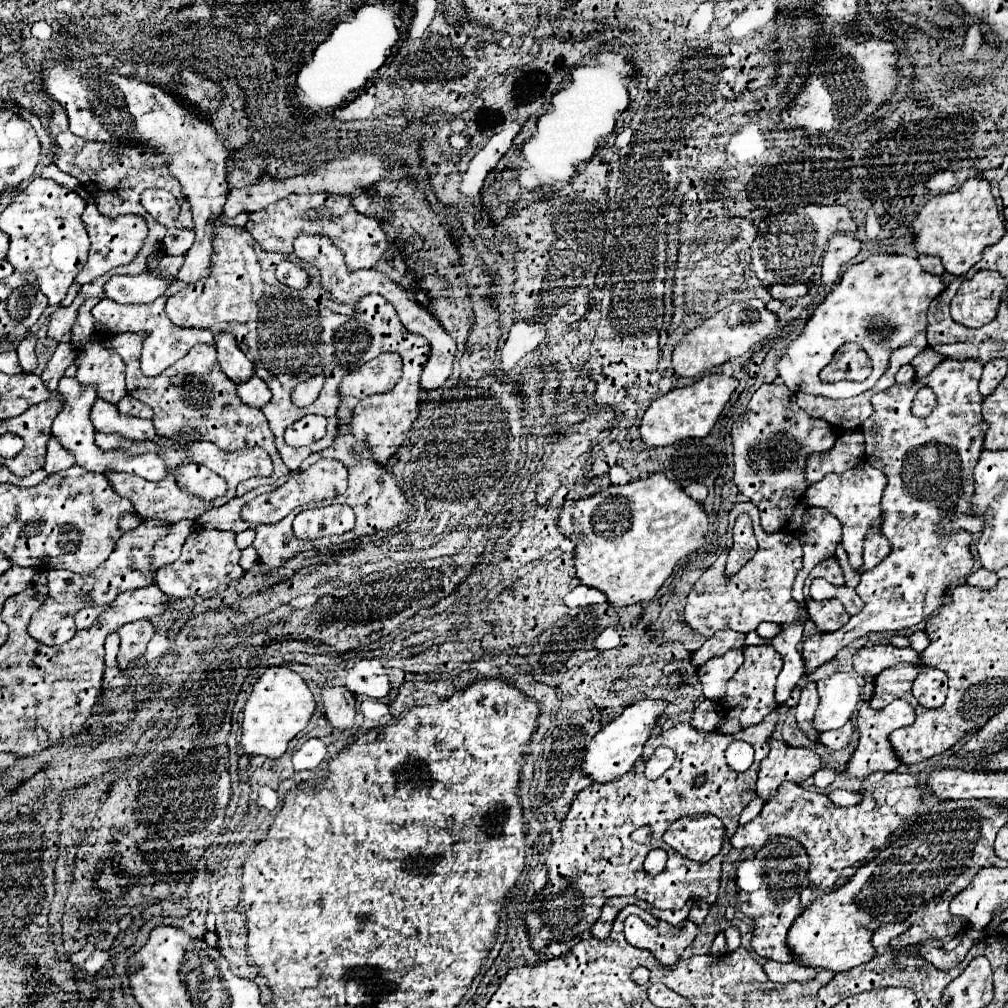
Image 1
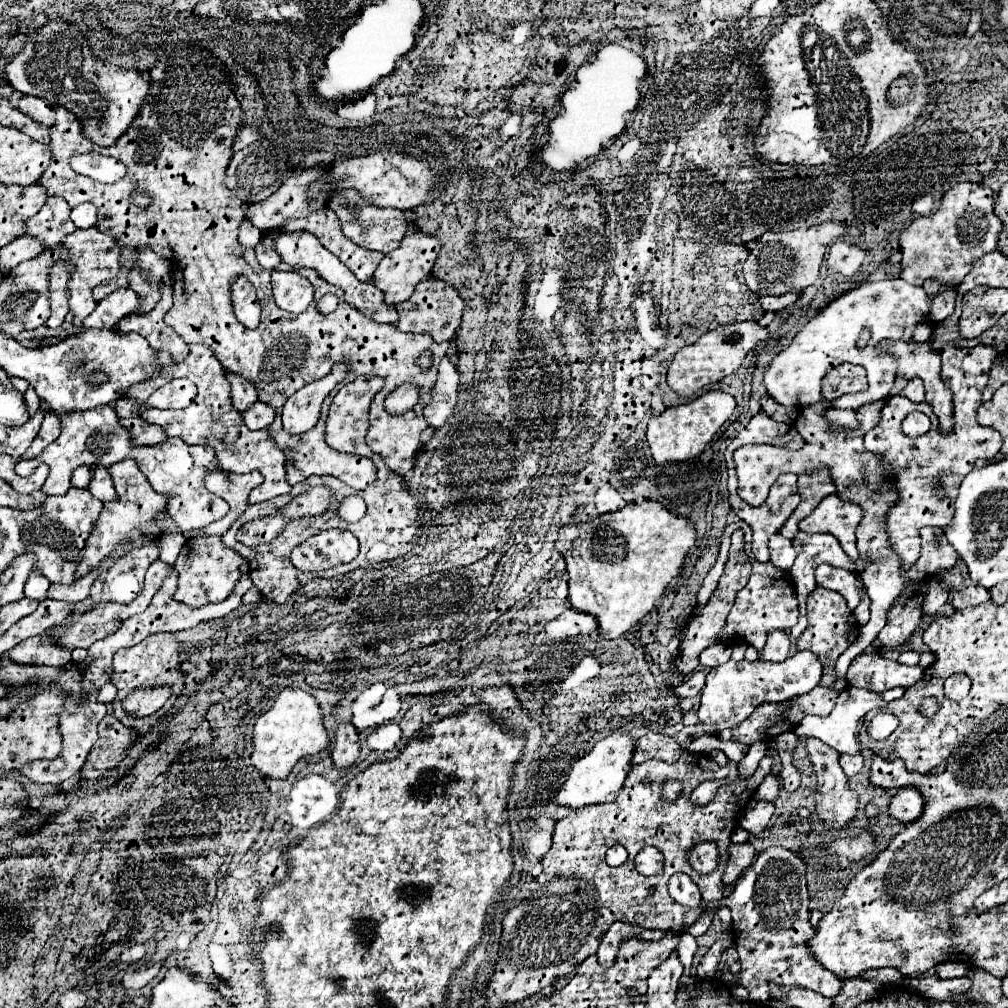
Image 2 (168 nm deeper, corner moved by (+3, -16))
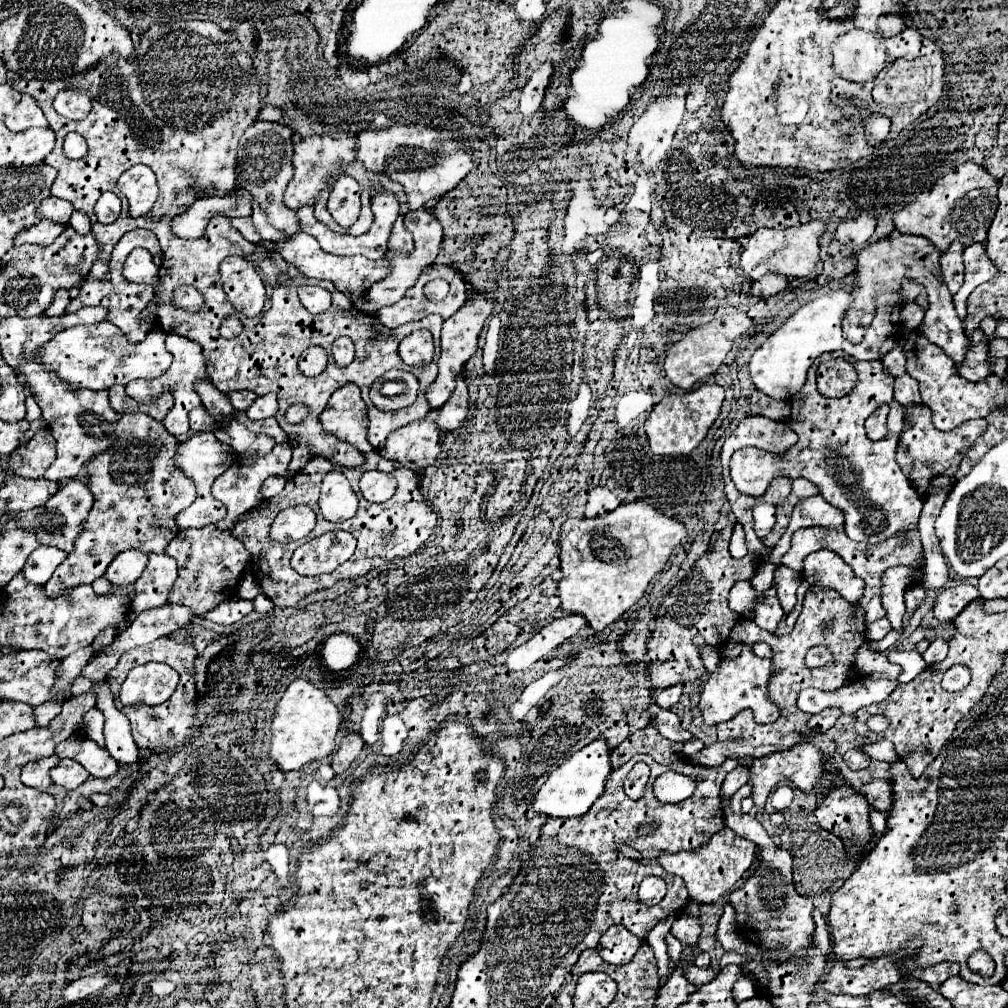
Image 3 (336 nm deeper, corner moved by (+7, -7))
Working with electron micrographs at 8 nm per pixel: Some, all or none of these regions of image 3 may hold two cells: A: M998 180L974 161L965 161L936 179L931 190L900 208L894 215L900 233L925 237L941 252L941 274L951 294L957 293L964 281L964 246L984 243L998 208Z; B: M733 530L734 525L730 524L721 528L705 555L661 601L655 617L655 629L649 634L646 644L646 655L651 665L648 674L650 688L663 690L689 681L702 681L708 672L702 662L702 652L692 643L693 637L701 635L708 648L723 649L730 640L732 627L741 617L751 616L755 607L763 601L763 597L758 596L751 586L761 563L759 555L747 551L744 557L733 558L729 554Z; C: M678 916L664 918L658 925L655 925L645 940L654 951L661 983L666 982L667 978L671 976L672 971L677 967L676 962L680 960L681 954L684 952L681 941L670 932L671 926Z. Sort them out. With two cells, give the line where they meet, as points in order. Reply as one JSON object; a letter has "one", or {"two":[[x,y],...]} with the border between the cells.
{"A":{"two":[[963,246],[956,238],[941,253]]},"B":{"two":[[750,580],[739,581],[727,595],[727,604],[740,617]]},"C":{"two":[[669,931],[664,936],[664,942],[667,947],[669,969],[671,971]]}}

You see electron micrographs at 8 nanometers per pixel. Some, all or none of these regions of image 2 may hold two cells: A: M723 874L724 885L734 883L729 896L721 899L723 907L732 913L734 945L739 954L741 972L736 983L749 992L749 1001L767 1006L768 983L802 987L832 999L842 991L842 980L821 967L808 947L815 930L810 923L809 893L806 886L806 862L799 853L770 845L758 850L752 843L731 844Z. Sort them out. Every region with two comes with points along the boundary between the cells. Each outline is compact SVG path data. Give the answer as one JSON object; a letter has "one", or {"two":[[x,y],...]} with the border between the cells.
{"A":{"two":[[757,851],[753,861],[733,882]]}}

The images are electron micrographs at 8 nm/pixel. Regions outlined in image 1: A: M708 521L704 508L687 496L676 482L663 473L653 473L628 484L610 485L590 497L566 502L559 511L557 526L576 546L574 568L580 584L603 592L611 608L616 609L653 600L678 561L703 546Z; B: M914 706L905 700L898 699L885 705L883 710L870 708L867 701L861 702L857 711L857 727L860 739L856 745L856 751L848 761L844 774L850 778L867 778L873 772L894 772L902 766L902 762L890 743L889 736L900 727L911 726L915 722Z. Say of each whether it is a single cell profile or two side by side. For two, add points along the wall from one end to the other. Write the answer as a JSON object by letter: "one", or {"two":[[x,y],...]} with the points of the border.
{"A":"one","B":"one"}

